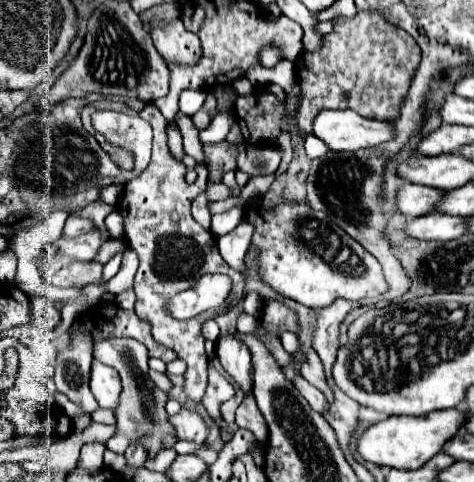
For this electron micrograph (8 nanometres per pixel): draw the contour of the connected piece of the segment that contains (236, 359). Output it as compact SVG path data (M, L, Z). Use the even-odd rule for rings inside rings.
M232 333L216 341L216 355L222 367L240 383L246 393L252 387L252 363L248 347Z

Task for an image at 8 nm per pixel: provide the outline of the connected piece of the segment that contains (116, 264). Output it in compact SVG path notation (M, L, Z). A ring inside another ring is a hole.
M122 253L114 255L106 265L104 265L104 275L102 275L102 285L106 285L118 271L120 271L120 259L122 259Z

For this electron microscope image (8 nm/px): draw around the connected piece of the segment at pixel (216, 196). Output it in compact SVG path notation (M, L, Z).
M208 183L208 199L210 201L220 201L220 199L226 199L228 195L230 193L228 193L228 189L222 183L216 183L216 185Z

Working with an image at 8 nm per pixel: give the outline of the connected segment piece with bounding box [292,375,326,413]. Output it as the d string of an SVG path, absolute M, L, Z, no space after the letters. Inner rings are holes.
M296 375L296 377L292 379L292 385L302 393L302 397L310 403L310 407L312 407L314 411L318 411L318 413L324 411L324 405L326 405L324 393L320 393L314 385L310 385L308 381L304 381L304 377L300 377L300 375Z

